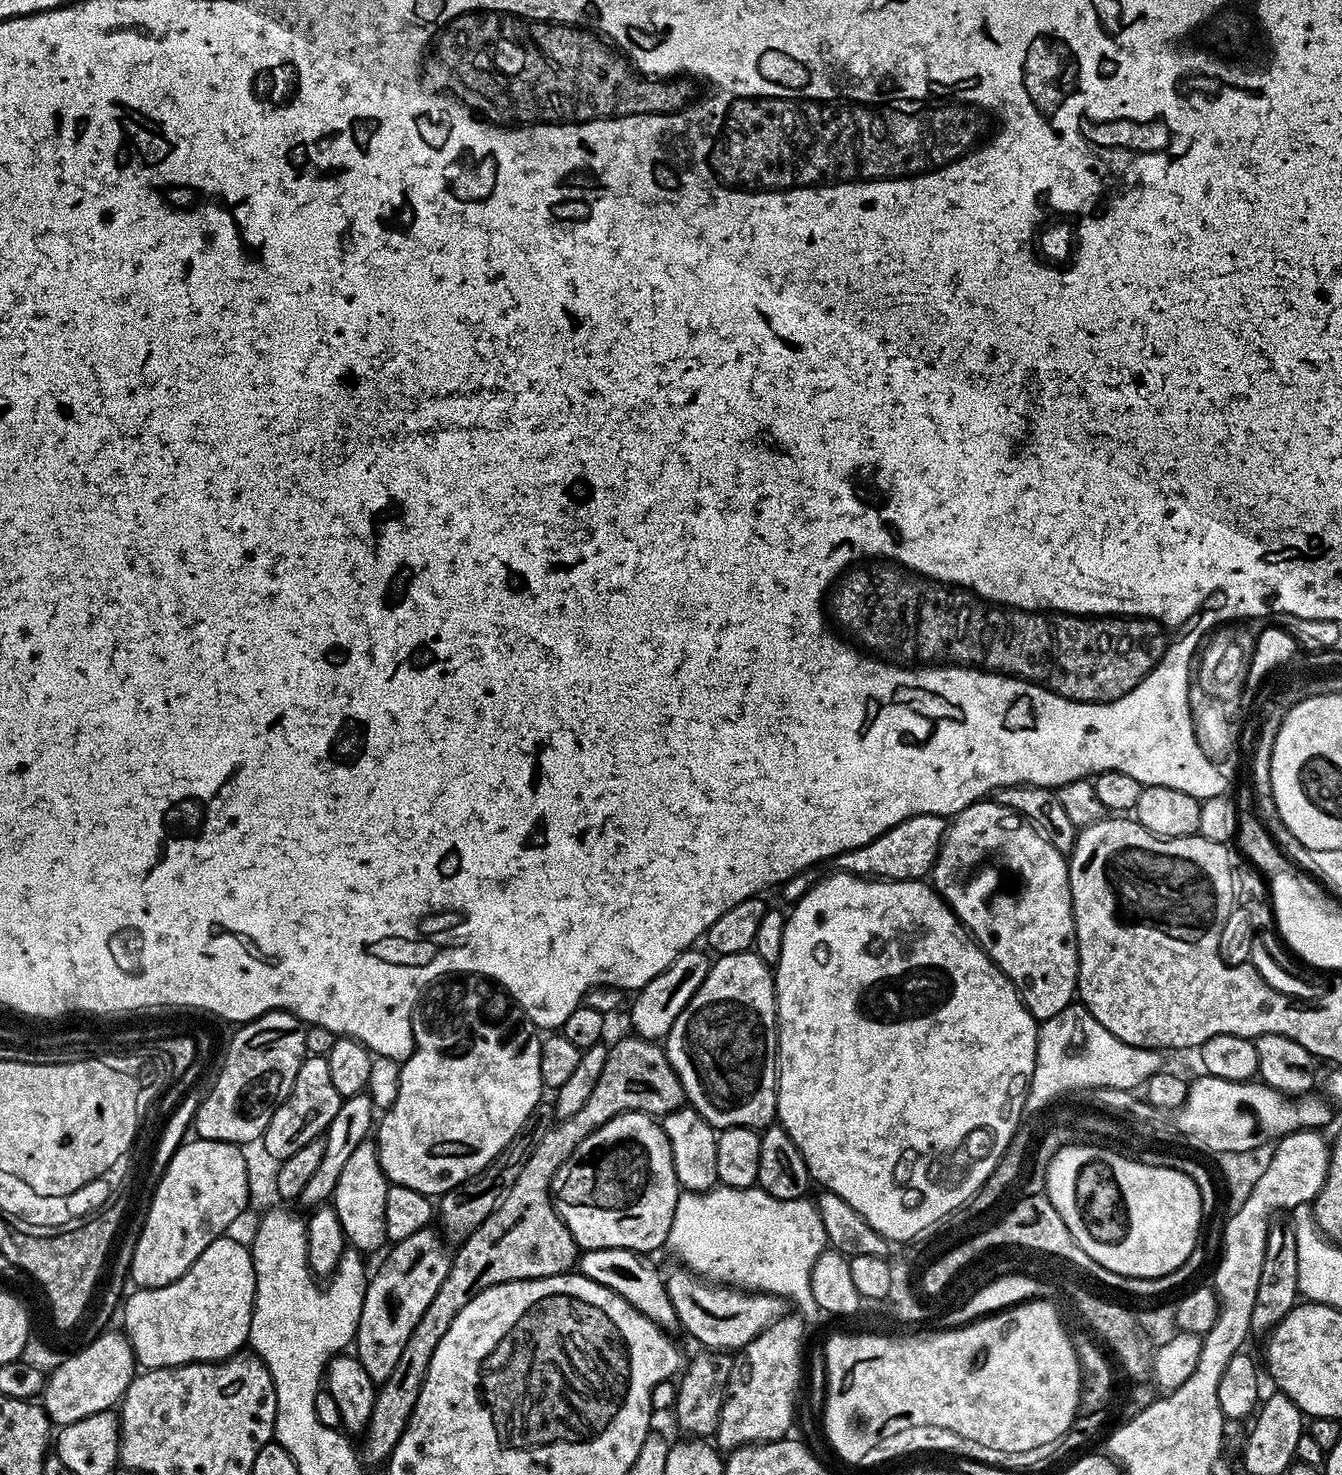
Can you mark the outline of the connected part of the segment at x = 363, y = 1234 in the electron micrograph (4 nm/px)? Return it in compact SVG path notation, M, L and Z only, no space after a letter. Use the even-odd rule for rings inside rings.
M371 1139L362 1141L358 1150L350 1154L330 1201L331 1207L335 1208L338 1214L338 1222L342 1222L345 1241L361 1254L378 1251L388 1240L386 1194L389 1187L390 1181L380 1165L375 1143Z

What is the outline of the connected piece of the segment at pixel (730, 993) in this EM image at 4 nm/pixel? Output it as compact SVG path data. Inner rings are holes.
M755 951L716 956L711 961L706 982L698 986L686 1010L678 1014L666 1037L670 1066L684 1087L687 1103L706 1118L713 1128L763 1129L773 1123L776 1114L776 1077L778 1045L776 1043L776 981L773 969Z

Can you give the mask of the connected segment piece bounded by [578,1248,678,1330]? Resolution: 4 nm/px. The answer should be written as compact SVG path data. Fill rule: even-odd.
M589 1248L579 1253L578 1272L617 1292L623 1300L630 1302L630 1306L634 1306L634 1310L653 1320L660 1328L672 1330L678 1324L674 1302L670 1302L670 1294L664 1285L665 1277L662 1272L660 1276L652 1259L651 1255L625 1248Z

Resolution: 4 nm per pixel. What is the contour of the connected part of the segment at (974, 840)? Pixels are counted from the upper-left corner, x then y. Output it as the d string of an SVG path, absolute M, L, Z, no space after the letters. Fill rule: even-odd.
M985 798L976 801L966 810L956 813L951 823L947 825L944 842L940 845L940 853L936 864L932 867L930 880L936 891L940 893L940 897L951 906L952 912L964 923L964 927L968 929L970 935L975 938L980 949L999 966L1002 974L1006 974L1006 978L1010 978L1010 982L1019 990L1024 1005L1028 1007L1030 1014L1037 1022L1054 1018L1054 1014L1058 1014L1073 1003L1074 997L1077 995L1078 954L1076 953L1076 923L1072 913L1072 899L1068 885L1068 862L1065 853L1054 850L1054 846L1050 846L1050 842L1046 842L1046 838L1042 838L1042 834L1033 824L1028 823L1024 817L1018 816L1014 810L996 803L995 799Z

